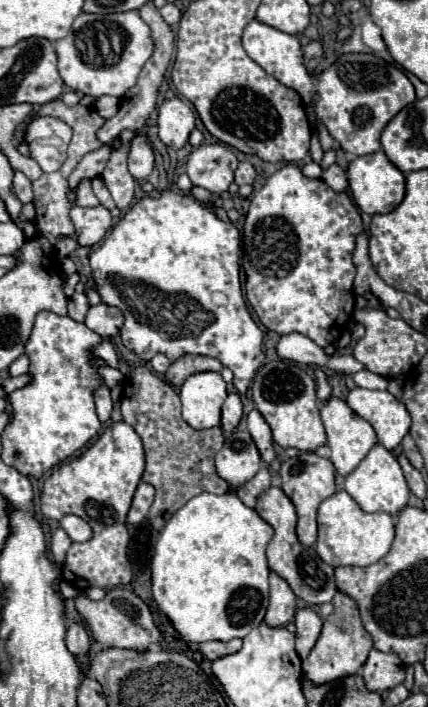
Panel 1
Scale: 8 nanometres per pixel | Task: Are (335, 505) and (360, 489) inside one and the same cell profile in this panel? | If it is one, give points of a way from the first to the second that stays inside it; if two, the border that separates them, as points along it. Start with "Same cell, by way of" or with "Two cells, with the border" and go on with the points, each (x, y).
Two cells, with the border (341, 488), (350, 494), (364, 512), (386, 512), (386, 514), (391, 514), (395, 517)

